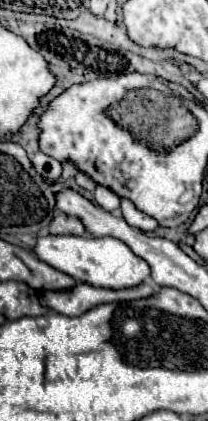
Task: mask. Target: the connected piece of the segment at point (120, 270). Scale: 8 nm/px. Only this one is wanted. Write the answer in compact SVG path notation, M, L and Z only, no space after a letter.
M45 235L37 239L35 255L51 267L71 275L75 281L83 281L93 287L127 289L141 285L151 275L149 265L139 259L123 241L115 237L75 237L75 235Z

